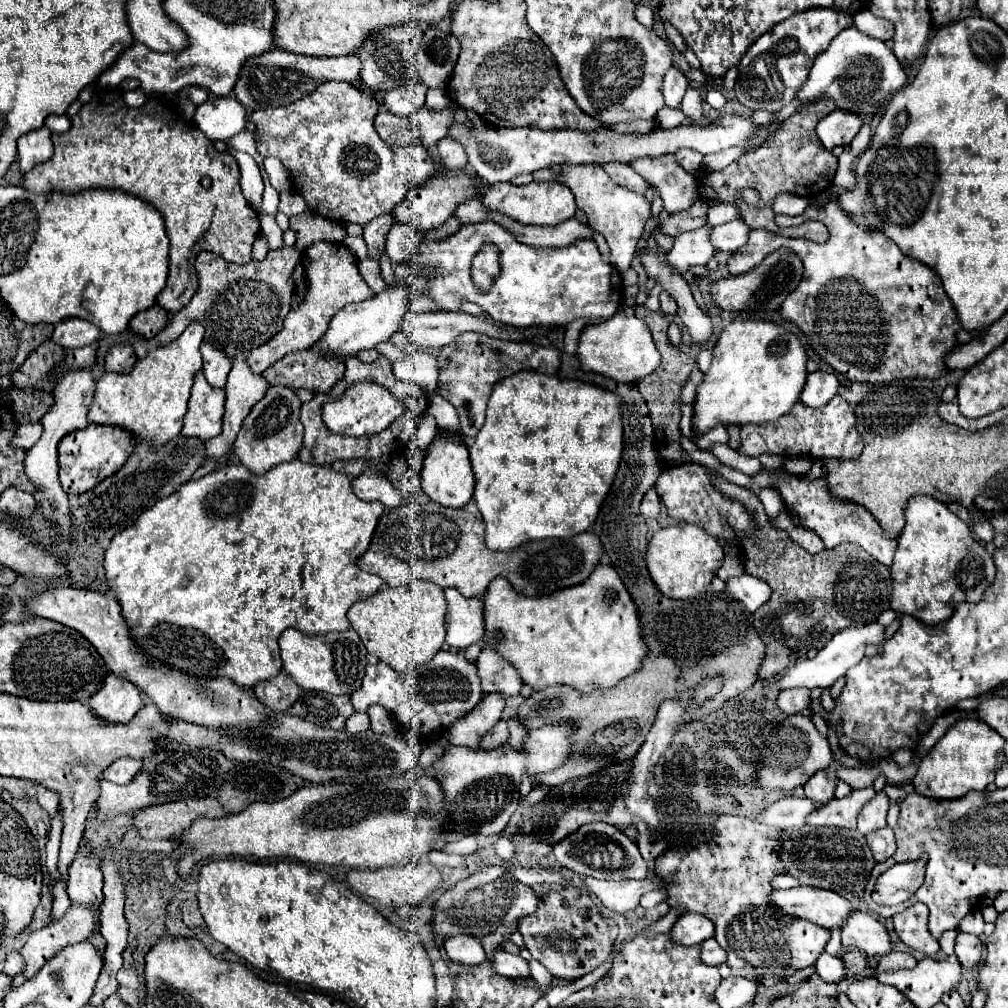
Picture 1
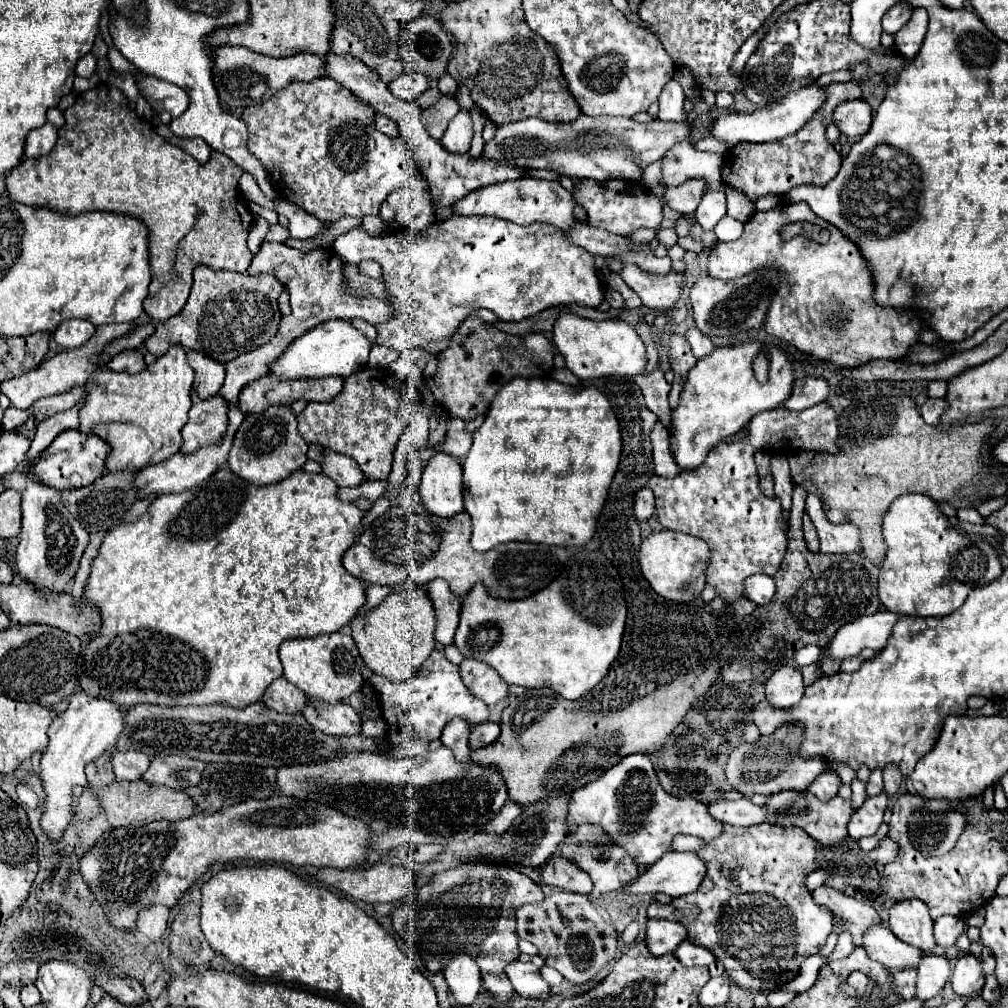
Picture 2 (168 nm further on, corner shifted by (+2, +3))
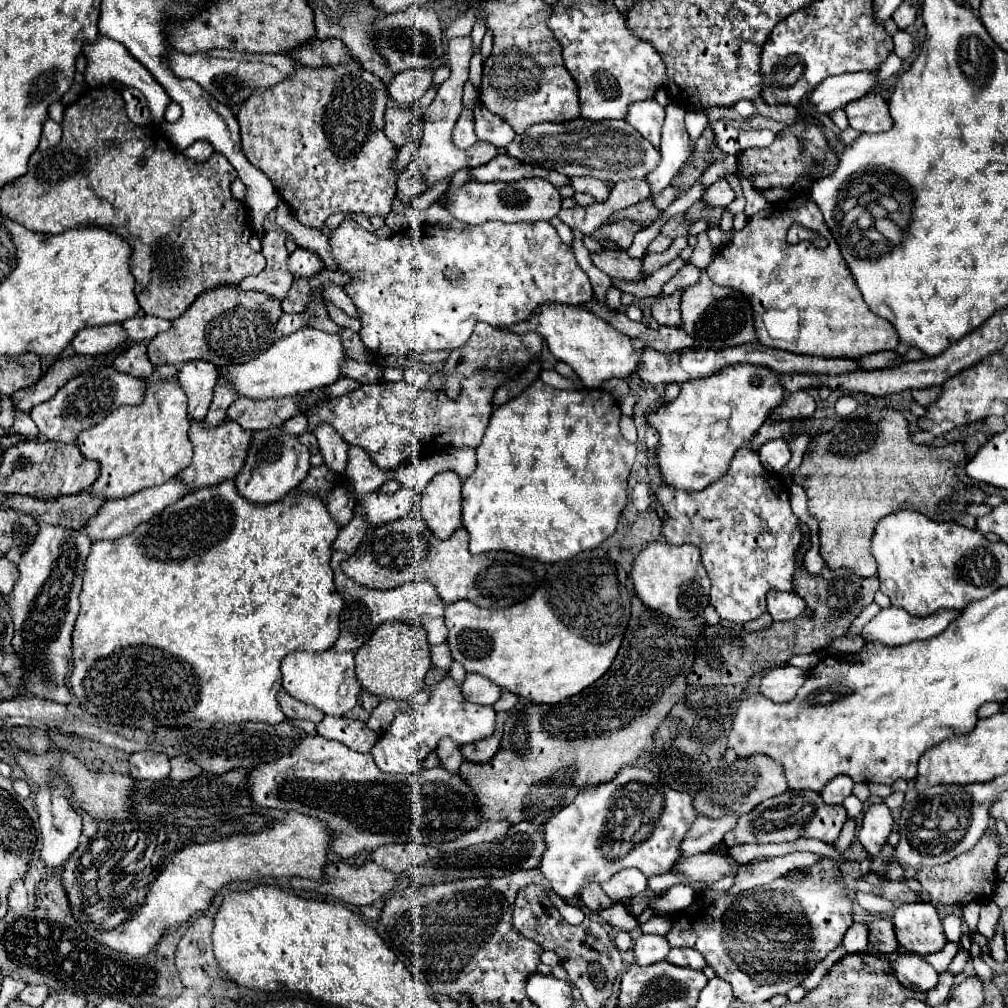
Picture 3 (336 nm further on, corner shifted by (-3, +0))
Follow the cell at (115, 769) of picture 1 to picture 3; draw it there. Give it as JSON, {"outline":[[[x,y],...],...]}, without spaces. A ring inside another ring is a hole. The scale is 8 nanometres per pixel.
{"outline":[[[151,751],[133,753],[129,757],[129,763],[131,763],[131,777],[135,779],[161,781],[171,771],[169,757],[165,757],[163,753],[151,753]]]}

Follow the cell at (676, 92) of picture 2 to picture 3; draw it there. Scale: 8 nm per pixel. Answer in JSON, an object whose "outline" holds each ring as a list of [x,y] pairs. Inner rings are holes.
{"outline":[[[669,103],[665,111],[667,117],[661,137],[661,163],[653,169],[653,173],[647,175],[653,197],[661,193],[683,171],[685,165],[691,163],[691,141],[683,121],[685,109]]]}

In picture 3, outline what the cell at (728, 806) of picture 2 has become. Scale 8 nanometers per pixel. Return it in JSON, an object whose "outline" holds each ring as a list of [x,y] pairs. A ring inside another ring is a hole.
{"outline":[[[727,813],[727,817],[721,817],[721,821],[711,821],[709,817],[697,817],[697,821],[691,825],[687,835],[683,837],[679,851],[681,857],[691,857],[697,853],[707,853],[715,845],[721,843],[723,835],[735,827],[735,819],[739,819],[737,813]]]}

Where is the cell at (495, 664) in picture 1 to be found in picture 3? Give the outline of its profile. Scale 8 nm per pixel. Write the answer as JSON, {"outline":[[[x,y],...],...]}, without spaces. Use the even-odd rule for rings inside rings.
{"outline":[[[469,673],[465,677],[465,683],[461,685],[461,693],[469,703],[477,703],[477,705],[493,705],[501,697],[501,689],[495,687],[493,681],[487,681],[477,673]]]}

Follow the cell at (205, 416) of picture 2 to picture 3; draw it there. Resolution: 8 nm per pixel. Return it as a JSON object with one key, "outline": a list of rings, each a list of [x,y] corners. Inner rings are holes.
{"outline":[[[193,421],[189,429],[189,439],[193,443],[193,461],[183,473],[179,473],[181,483],[185,483],[191,491],[197,491],[203,487],[215,487],[227,479],[235,481],[245,463],[251,433],[243,431],[235,421],[225,421],[215,429],[205,429],[203,423]]]}

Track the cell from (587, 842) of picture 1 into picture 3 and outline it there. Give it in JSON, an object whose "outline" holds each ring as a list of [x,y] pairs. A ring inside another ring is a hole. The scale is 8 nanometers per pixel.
{"outline":[[[623,869],[611,881],[603,883],[603,891],[613,901],[627,901],[647,889],[647,877],[639,869]]]}

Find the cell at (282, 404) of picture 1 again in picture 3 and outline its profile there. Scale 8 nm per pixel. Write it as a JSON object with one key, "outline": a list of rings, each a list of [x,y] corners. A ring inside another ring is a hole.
{"outline":[[[271,427],[263,431],[255,431],[251,439],[251,447],[247,453],[247,461],[237,475],[235,487],[241,497],[255,505],[269,505],[281,501],[291,489],[295,489],[309,471],[309,449],[297,441],[297,437],[287,435],[283,427]]]}

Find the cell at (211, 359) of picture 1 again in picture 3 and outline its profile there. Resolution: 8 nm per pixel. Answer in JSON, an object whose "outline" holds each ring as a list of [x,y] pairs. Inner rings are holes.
{"outline":[[[191,361],[181,367],[177,377],[189,401],[189,421],[205,419],[213,397],[213,387],[217,385],[217,367],[207,361]]]}

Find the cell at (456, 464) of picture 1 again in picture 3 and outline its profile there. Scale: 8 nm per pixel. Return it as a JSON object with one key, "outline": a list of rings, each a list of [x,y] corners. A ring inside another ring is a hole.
{"outline":[[[439,473],[417,495],[413,515],[423,519],[437,539],[451,537],[461,527],[461,481],[455,473]]]}

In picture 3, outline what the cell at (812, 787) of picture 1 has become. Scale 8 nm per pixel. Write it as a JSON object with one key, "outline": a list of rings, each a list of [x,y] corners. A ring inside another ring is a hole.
{"outline":[[[839,775],[839,777],[835,777],[833,781],[829,781],[829,783],[825,785],[825,789],[821,791],[821,797],[823,797],[823,801],[827,801],[829,805],[841,805],[843,799],[853,793],[853,785],[855,785],[855,783],[851,781],[851,777]]]}

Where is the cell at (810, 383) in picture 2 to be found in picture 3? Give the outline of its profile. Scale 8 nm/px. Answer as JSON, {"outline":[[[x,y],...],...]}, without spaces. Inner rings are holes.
{"outline":[[[799,391],[799,393],[785,395],[783,403],[771,411],[769,419],[773,419],[773,421],[805,419],[805,417],[811,417],[813,411],[815,411],[813,397],[807,391]]]}

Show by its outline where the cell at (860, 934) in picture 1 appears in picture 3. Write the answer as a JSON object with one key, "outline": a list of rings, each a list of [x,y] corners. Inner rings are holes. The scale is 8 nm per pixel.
{"outline":[[[899,949],[899,959],[893,961],[893,969],[897,979],[909,989],[927,993],[937,987],[937,971],[923,957],[915,957],[915,953]]]}

